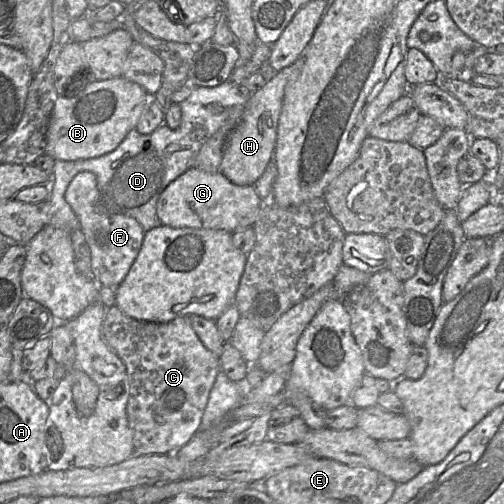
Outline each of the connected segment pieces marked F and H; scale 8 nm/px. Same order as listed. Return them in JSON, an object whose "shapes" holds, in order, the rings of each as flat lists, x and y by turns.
{"shapes":[[[91,172,76,175,69,184,65,199,75,213,91,252,92,277,99,286,116,288,128,274,139,254,145,231,134,219,125,215,105,215,98,211,99,190]],[[299,57,251,95,239,123,226,141,220,167,220,172,233,184,253,186,265,172,273,155,275,157,278,121,285,88,288,82,299,74,301,65,302,60]]]}

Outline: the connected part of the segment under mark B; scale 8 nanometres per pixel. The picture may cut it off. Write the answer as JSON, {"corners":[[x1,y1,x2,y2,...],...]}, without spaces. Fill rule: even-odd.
{"corners":[[124,77,93,80,74,96,58,96,48,126,45,154,54,160,76,161,112,152,136,128,150,96,139,84]]}

